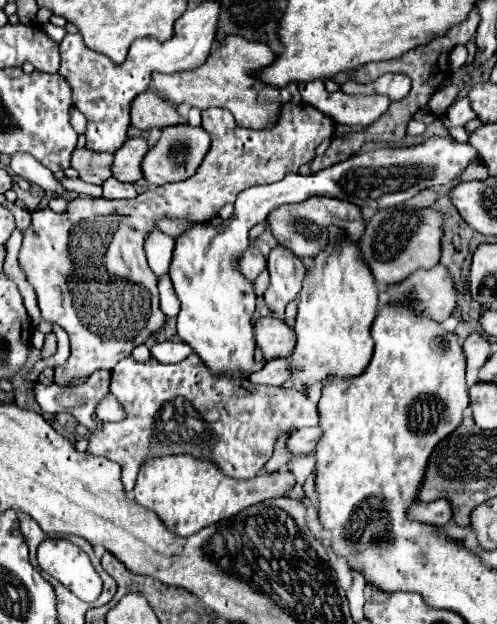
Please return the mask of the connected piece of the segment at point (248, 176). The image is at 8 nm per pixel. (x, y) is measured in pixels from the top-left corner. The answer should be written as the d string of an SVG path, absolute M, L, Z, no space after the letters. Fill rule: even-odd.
M285 104L285 106L281 108L281 116L279 116L277 124L275 124L273 128L267 128L267 130L249 130L249 128L237 126L235 118L233 118L231 112L225 110L225 108L209 108L209 110L205 110L205 112L203 112L203 128L205 128L205 130L209 132L209 136L211 136L211 148L209 148L205 160L201 162L199 170L197 170L191 178L187 178L187 180L183 180L183 182L173 182L173 184L157 186L157 188L153 188L153 190L147 190L147 192L139 194L139 196L133 198L133 200L73 198L73 200L69 200L67 210L65 210L63 214L57 214L57 212L53 212L51 208L41 208L41 210L33 212L31 226L23 232L23 246L21 246L21 252L19 252L19 264L23 266L23 270L25 270L25 274L27 274L27 280L33 284L33 288L35 288L35 292L37 292L37 300L39 300L39 308L41 308L43 320L49 320L49 322L59 324L59 326L69 334L69 338L71 338L71 358L67 360L67 364L65 364L61 370L55 370L55 384L69 386L75 378L85 378L85 376L93 374L95 370L101 370L101 368L113 370L115 364L117 364L119 360L123 360L125 356L129 356L131 350L133 350L135 346L143 344L149 336L157 334L157 332L163 328L163 324L165 324L165 314L163 314L161 308L159 308L157 278L155 278L153 270L149 268L147 258L145 258L145 250L143 250L145 236L147 236L151 230L155 230L155 220L159 220L159 218L189 218L189 220L195 220L195 222L207 222L209 218L217 216L217 212L219 212L219 208L221 208L223 204L235 202L235 196L237 196L241 190L245 190L245 188L249 188L249 186L255 186L255 184L271 184L271 182L277 182L277 180L281 180L287 172L297 172L297 168L299 168L301 164L311 162L311 160L315 158L315 148L317 148L325 138L331 138L331 136L333 136L333 132L335 132L335 122L333 122L329 116L325 116L323 112L319 112L317 108L309 106L309 104ZM73 260L85 260L83 266L81 266L81 270L79 270L77 274L73 274L73 270L75 270L75 262L73 262Z

